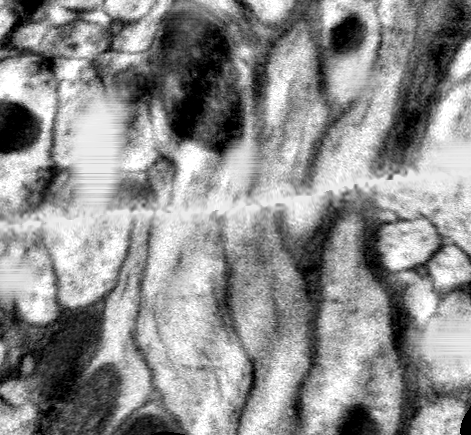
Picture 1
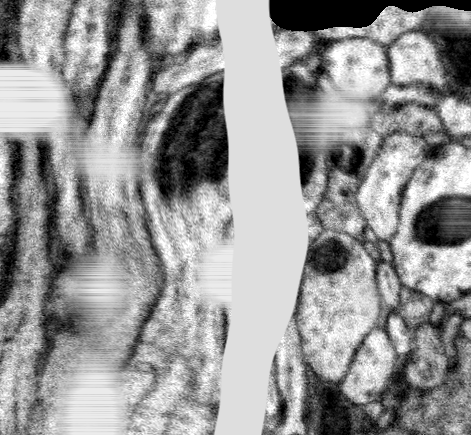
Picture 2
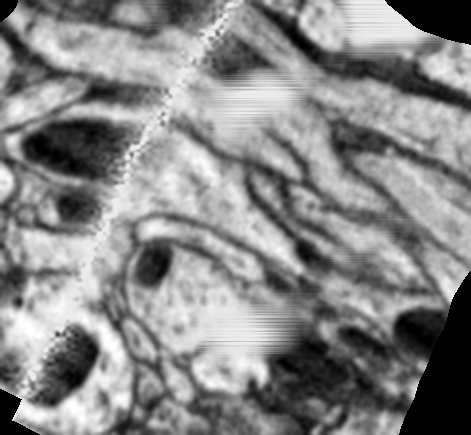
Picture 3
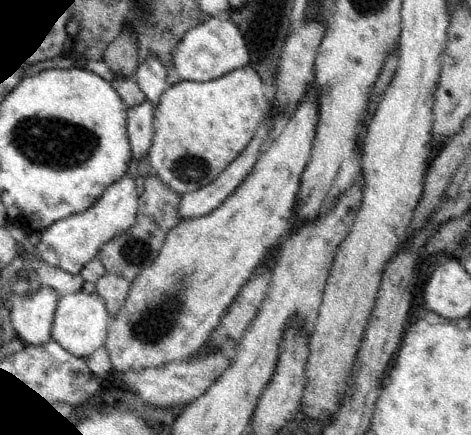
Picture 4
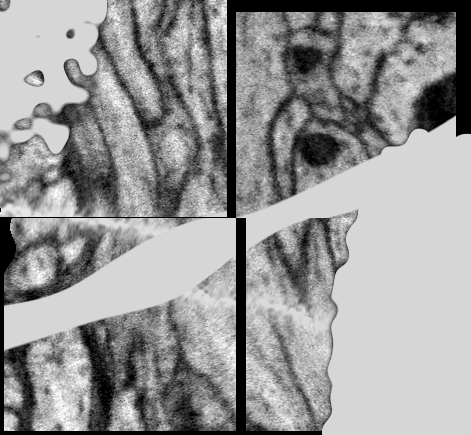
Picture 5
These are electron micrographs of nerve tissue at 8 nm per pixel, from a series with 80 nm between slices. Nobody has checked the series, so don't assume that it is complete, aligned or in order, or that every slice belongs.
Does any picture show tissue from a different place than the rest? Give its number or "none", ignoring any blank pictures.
none

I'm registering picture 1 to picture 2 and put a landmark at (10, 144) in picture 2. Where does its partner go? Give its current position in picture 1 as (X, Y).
(419, 138)

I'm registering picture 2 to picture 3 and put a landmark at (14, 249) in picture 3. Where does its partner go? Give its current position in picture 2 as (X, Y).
(412, 130)

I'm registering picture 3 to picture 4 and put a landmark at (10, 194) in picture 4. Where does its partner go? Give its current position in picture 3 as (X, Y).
(6, 319)

